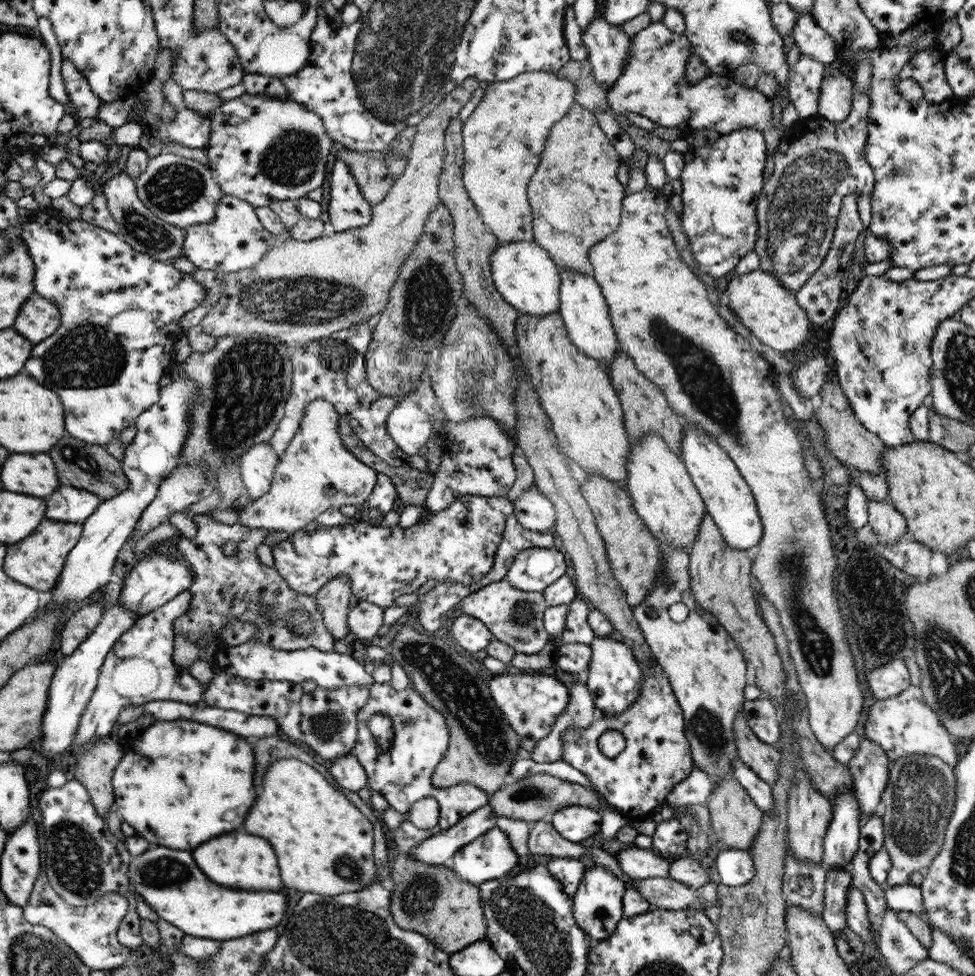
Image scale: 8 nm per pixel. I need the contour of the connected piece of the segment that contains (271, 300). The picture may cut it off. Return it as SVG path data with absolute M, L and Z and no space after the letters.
M466 78L462 85L446 94L438 106L414 127L416 130L408 164L402 176L397 178L390 187L386 198L380 204L373 206L373 221L369 225L310 241L290 238L284 244L270 249L264 260L258 262L256 266L236 273L225 273L219 300L208 313L203 315L199 324L201 329L216 339L232 335L240 336L244 333L252 335L264 333L281 339L286 346L294 350L294 346L308 344L314 338L327 339L341 330L354 328L354 325L362 321L374 322L386 307L390 289L394 286L402 263L410 257L416 241L425 232L424 226L429 214L441 202L438 182L446 156L446 130L478 88L478 80Z

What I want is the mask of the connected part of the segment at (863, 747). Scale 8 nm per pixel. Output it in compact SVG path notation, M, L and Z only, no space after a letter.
M862 738L856 756L847 765L863 816L875 814L888 784L891 761L875 742Z

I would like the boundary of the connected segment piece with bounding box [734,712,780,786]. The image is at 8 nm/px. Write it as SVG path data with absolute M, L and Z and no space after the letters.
M738 712L736 720L734 720L734 735L736 735L736 747L738 747L738 756L750 770L754 770L764 782L774 785L778 780L778 768L780 768L780 751L770 743L762 742L754 732L750 730L750 726L746 724L746 716L744 712Z

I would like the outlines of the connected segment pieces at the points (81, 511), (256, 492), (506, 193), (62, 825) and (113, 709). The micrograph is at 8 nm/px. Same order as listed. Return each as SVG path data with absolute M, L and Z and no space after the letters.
M60 486L60 490L48 497L46 518L66 523L82 523L93 516L102 499L92 491L80 487Z
M269 441L249 449L239 460L245 496L256 501L269 493L276 476L276 466L280 463L278 454Z
M530 72L520 74L508 81L494 82L484 90L484 95L469 118L463 123L463 183L466 192L476 205L482 223L499 241L530 242L534 238L532 227L532 208L527 195L527 188L540 154L544 150L550 128L566 116L576 98L576 86L559 78L556 73Z
M76 779L67 781L60 788L49 788L45 790L39 799L40 812L42 812L42 836L44 836L43 872L46 874L53 889L57 891L66 903L74 907L88 907L96 905L106 893L116 893L128 900L129 910L126 917L121 921L117 938L122 944L134 951L143 944L140 937L140 917L137 914L137 901L130 892L130 881L128 881L128 864L130 854L122 840L118 840L113 832L110 832L105 818L102 818L89 791L83 783Z
M186 590L178 594L166 605L154 609L154 612L137 619L133 628L124 632L112 652L105 658L104 668L97 680L96 692L92 701L81 718L77 736L70 746L72 754L82 754L88 746L102 738L109 737L116 728L117 717L122 709L128 706L142 705L153 701L176 701L188 705L197 705L206 694L206 687L210 682L201 683L189 672L182 670L174 662L175 648L174 622L178 616L186 615L193 593Z

